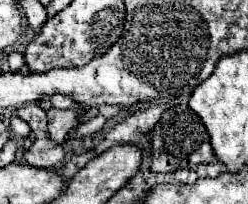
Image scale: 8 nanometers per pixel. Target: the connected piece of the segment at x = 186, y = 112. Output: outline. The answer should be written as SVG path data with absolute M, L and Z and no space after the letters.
M188 104L172 106L168 108L158 124L150 132L152 140L152 162L150 162L150 172L160 174L160 172L176 172L180 168L190 168L194 170L198 164L214 162L216 156L210 146L210 138L206 134L204 124L200 122L198 114L194 114Z

